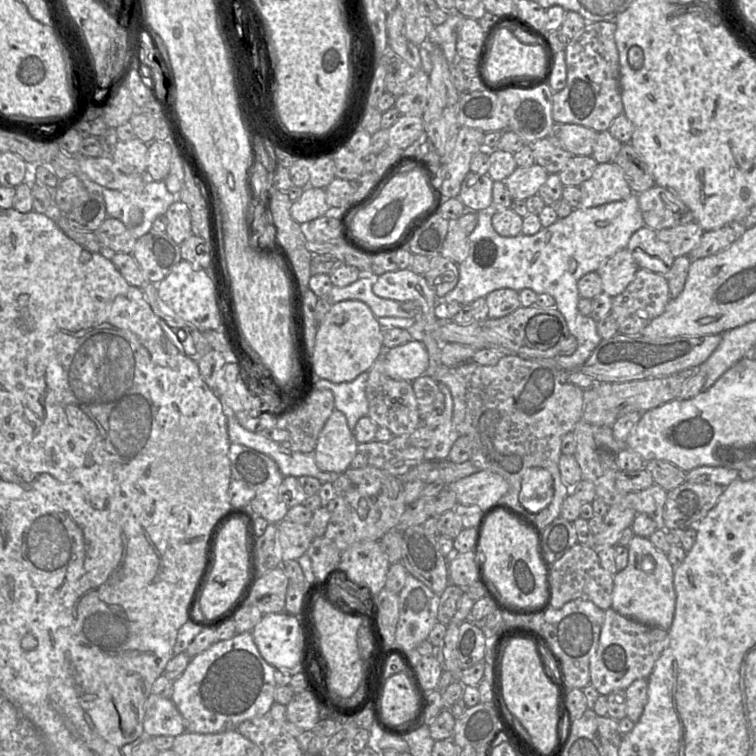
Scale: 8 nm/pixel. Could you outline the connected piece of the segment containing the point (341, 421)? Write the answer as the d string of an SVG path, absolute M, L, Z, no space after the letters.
M334 410L319 433L314 449L316 465L328 472L342 473L350 468L358 442L350 430L346 416Z

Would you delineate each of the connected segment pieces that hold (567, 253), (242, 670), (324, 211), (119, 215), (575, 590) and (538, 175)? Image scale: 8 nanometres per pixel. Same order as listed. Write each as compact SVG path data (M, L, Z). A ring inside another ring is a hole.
M631 194L628 198L616 202L611 202L601 206L590 208L578 207L567 217L559 218L548 227L542 227L534 235L519 234L513 237L503 237L493 228L491 218L494 210L484 210L477 212L477 225L468 235L469 252L465 260L458 264L459 279L457 285L438 302L458 302L461 305L471 304L478 298L485 298L492 291L510 288L516 291L531 289L537 294L549 294L556 301L556 308L564 316L569 333L577 340L577 349L570 356L558 355L555 361L561 369L568 371L570 383L588 389L597 382L580 372L579 367L583 366L591 356L594 349L599 345L602 338L597 331L597 322L590 316L584 316L578 310L580 299L578 291L578 280L587 273L596 272L600 266L622 249L626 249L631 236L644 226L643 216L638 204L638 194Z
M251 632L238 633L231 639L218 641L193 657L184 673L174 681L171 696L184 720L185 732L213 734L236 730L236 727L246 720L267 715L275 703L275 670L261 656Z
M301 187L301 188L306 189L304 190L300 198L292 203L292 207L290 209L290 214L292 218L300 225L303 223L309 223L312 220L315 220L322 216L335 215L336 212L341 211L341 210L331 210L330 206L326 202L325 189L314 187Z
M148 179L142 192L103 188L107 217L119 219L135 239L150 233L153 222L165 215L178 195L168 191L164 181Z
M580 543L572 546L561 558L552 563L551 584L551 608L553 609L559 609L567 602L576 599L591 601L604 611L611 608L613 575L601 566L595 547L588 547Z
M538 164L528 167L517 167L503 182L513 200L526 200L538 194L549 173Z

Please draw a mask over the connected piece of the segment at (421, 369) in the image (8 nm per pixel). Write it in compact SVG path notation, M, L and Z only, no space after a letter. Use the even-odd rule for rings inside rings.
M417 340L385 350L385 373L395 380L412 382L425 374L428 363L426 347Z

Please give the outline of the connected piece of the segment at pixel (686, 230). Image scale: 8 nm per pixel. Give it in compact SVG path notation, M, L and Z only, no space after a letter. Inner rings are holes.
M695 222L657 231L658 240L677 258L685 256L697 247L704 230Z

